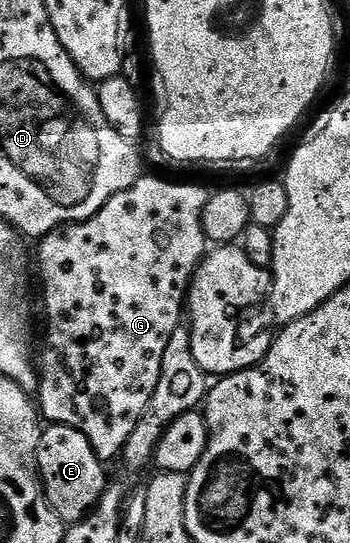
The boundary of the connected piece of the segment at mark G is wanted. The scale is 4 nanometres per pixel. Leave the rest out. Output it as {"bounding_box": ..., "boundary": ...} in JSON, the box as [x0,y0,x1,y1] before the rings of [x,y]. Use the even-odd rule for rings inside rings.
{"bounding_box":[37,176,209,463],"boundary":[[[140,176],[137,183],[133,183],[133,187],[129,187],[125,191],[121,191],[117,195],[113,195],[113,199],[109,199],[109,203],[105,203],[105,207],[101,207],[101,211],[97,215],[93,215],[88,221],[77,221],[70,225],[60,225],[58,229],[53,230],[38,242],[39,245],[39,277],[43,280],[43,309],[47,312],[47,334],[43,337],[43,350],[37,353],[37,409],[41,414],[44,422],[53,425],[68,425],[77,431],[81,431],[81,435],[85,435],[85,439],[89,439],[89,443],[93,447],[93,451],[99,456],[100,461],[110,463],[111,460],[118,458],[123,452],[125,443],[129,439],[129,435],[133,435],[133,427],[137,427],[137,419],[141,419],[141,415],[145,411],[145,407],[149,403],[149,399],[153,399],[153,391],[157,387],[157,379],[161,379],[161,358],[165,355],[165,346],[169,343],[169,335],[173,335],[173,331],[184,320],[185,302],[187,300],[187,291],[191,287],[191,279],[195,276],[195,270],[204,259],[209,249],[209,242],[205,231],[203,230],[203,208],[207,205],[209,193],[203,190],[199,185],[174,185],[171,181],[162,181],[159,177]],[[155,205],[160,205],[159,210],[155,210]]]}

